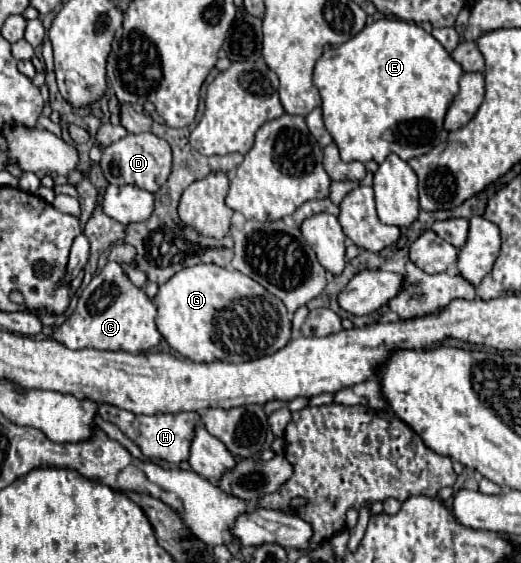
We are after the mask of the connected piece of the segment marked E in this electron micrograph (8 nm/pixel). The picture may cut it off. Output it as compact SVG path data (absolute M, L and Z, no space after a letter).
M379 19L365 25L363 31L343 45L325 47L313 71L313 83L323 99L325 129L339 147L341 159L383 163L389 153L397 153L403 161L409 161L411 157L429 153L437 145L443 135L445 111L459 91L461 75L463 69L431 33L401 19Z

